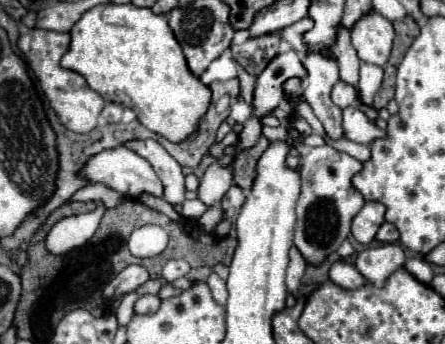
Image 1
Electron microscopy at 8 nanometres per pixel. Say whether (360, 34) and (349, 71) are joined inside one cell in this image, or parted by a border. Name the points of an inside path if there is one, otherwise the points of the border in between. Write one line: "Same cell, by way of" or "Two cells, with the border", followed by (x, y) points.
Two cells, with the border (350, 30), (351, 43), (353, 44), (353, 47), (356, 49), (359, 59), (362, 59), (362, 62)

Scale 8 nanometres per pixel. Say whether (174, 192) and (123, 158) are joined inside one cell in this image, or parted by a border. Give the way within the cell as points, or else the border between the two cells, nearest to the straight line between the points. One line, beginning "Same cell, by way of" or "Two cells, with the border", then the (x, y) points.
Two cells, with the border (124, 146), (149, 161), (157, 177), (163, 182), (163, 200)

